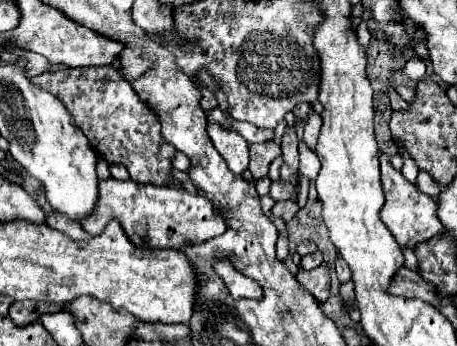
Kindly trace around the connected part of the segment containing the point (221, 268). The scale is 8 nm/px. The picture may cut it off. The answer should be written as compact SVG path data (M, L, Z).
M220 260L220 262L214 262L214 270L216 274L226 282L230 294L234 298L254 298L254 300L260 300L262 298L262 288L258 282L250 280L248 276L240 274L238 270L234 270L228 260Z

